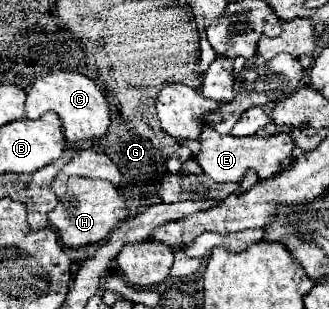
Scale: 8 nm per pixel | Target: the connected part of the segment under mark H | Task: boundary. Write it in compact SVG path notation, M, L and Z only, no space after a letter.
M80 177L71 179L67 193L61 197L61 204L49 212L49 222L53 228L57 228L57 234L67 248L81 248L87 244L103 242L119 226L119 222L127 220L127 216L125 198L115 184L109 180Z

